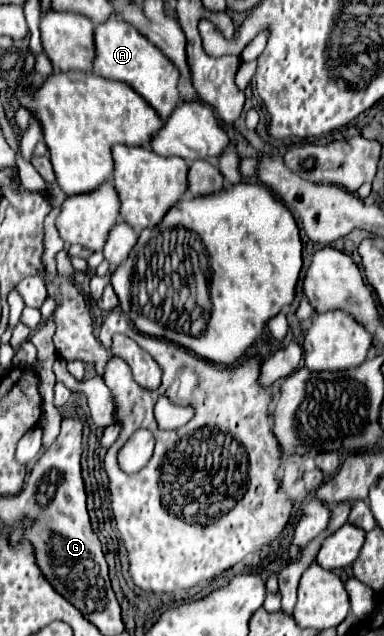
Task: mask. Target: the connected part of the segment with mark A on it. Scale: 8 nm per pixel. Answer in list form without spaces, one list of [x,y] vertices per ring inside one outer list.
[[[110,18],[94,28],[94,48],[96,56],[92,62],[92,70],[98,76],[106,76],[110,80],[122,80],[130,84],[158,114],[166,118],[180,100],[176,82],[178,82],[178,68],[162,54],[158,46],[154,46],[146,36],[142,36],[134,26],[124,20]]]

